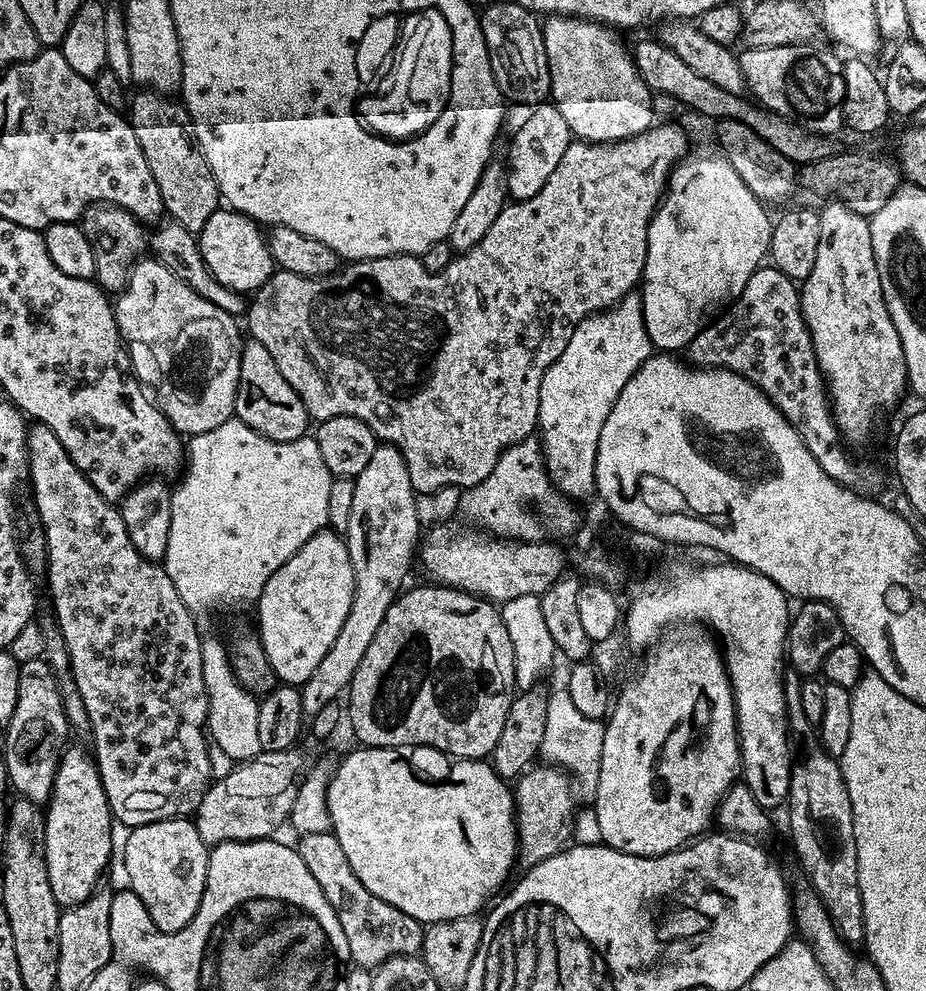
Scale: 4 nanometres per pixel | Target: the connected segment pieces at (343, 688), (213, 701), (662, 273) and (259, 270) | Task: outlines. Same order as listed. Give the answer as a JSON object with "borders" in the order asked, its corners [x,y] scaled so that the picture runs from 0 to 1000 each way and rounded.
{"borders":[[[[407,447],[400,467],[391,478],[383,480],[382,508],[378,514],[378,531],[374,538],[374,548],[378,559],[378,571],[382,575],[382,607],[378,607],[378,620],[374,620],[374,628],[369,628],[369,636],[365,636],[365,644],[361,644],[361,652],[352,656],[352,664],[343,668],[339,680],[324,694],[326,716],[329,724],[336,725],[352,712],[352,708],[364,708],[375,699],[377,690],[382,684],[382,676],[391,669],[391,663],[400,648],[404,648],[404,640],[408,640],[408,632],[413,632],[413,624],[417,624],[417,616],[437,592],[436,584],[445,573],[445,565],[450,564],[451,550],[456,545],[456,530],[449,514],[450,497],[443,486],[443,478],[432,455],[423,448]]],[[[221,641],[216,651],[218,652],[218,688],[225,705],[224,742],[228,750],[234,751],[253,769],[274,765],[282,759],[279,749],[281,706],[257,688],[244,650],[233,642]]],[[[776,152],[771,153],[752,153],[739,158],[733,165],[727,170],[726,175],[721,177],[721,188],[717,192],[717,197],[712,206],[708,208],[708,214],[704,217],[704,223],[700,229],[700,251],[698,252],[698,268],[693,280],[693,302],[695,305],[695,324],[698,325],[698,337],[702,337],[702,345],[705,352],[712,353],[717,357],[730,357],[742,352],[743,346],[746,345],[758,332],[763,331],[792,303],[795,303],[801,297],[801,293],[806,293],[806,285],[810,285],[810,281],[826,265],[827,259],[830,257],[829,249],[832,248],[832,240],[834,239],[835,219],[829,219],[830,211],[815,198],[810,192],[810,188],[806,188],[806,184],[801,184],[801,180],[797,176],[797,172],[793,172],[793,168],[786,162],[785,157]]],[[[245,208],[234,210],[227,220],[222,220],[222,228],[218,228],[214,241],[227,276],[231,276],[240,289],[260,297],[272,297],[294,280],[296,267],[286,235],[278,223],[260,214]]]]}

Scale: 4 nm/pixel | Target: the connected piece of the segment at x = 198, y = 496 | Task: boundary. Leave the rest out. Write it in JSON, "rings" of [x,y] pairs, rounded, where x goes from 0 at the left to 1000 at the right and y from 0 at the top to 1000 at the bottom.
{"rings":[[[257,423],[240,426],[240,430],[231,430],[231,434],[222,434],[222,438],[206,441],[201,448],[201,467],[193,481],[194,489],[186,492],[186,518],[184,519],[184,544],[179,547],[179,559],[175,566],[179,579],[184,579],[184,587],[188,587],[188,595],[197,603],[203,617],[208,620],[216,618],[251,618],[263,608],[280,605],[287,587],[298,580],[301,573],[306,573],[310,565],[322,556],[333,544],[347,536],[353,530],[352,511],[356,499],[356,490],[361,483],[359,475],[348,466],[348,457],[343,454],[340,439],[329,438],[313,446],[296,446],[283,438],[279,438],[270,430],[266,430]]]}

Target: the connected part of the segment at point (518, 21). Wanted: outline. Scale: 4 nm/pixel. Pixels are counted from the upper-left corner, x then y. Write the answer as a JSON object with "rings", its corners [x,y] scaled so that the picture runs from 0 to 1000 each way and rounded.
{"rings":[[[549,2],[529,5],[527,13],[522,13],[521,27],[527,47],[529,71],[545,102],[553,104],[554,101],[557,105],[570,105],[569,107],[589,104],[596,96],[596,88],[584,21],[569,8]]]}

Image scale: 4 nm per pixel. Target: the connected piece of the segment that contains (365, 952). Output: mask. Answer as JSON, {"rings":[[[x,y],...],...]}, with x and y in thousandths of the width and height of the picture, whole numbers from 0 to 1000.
{"rings":[[[359,839],[330,842],[324,844],[322,850],[322,859],[326,870],[330,870],[330,878],[335,878],[335,882],[339,882],[339,890],[348,894],[352,910],[356,910],[369,934],[369,942],[374,942],[381,974],[405,979],[421,967],[448,965],[457,958],[459,933],[443,926],[443,922],[434,922],[434,918],[421,914],[421,910],[413,910],[413,906],[400,902],[400,898],[391,894],[378,870],[374,870],[374,862]]]}

